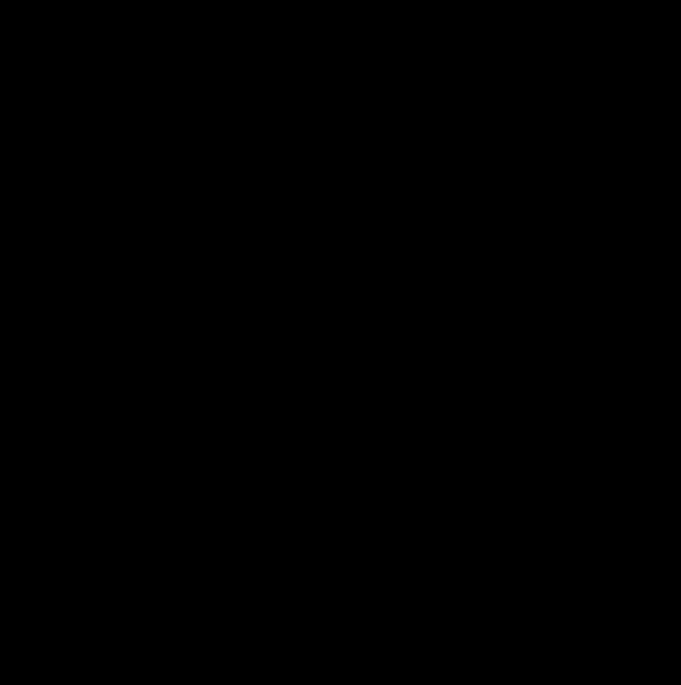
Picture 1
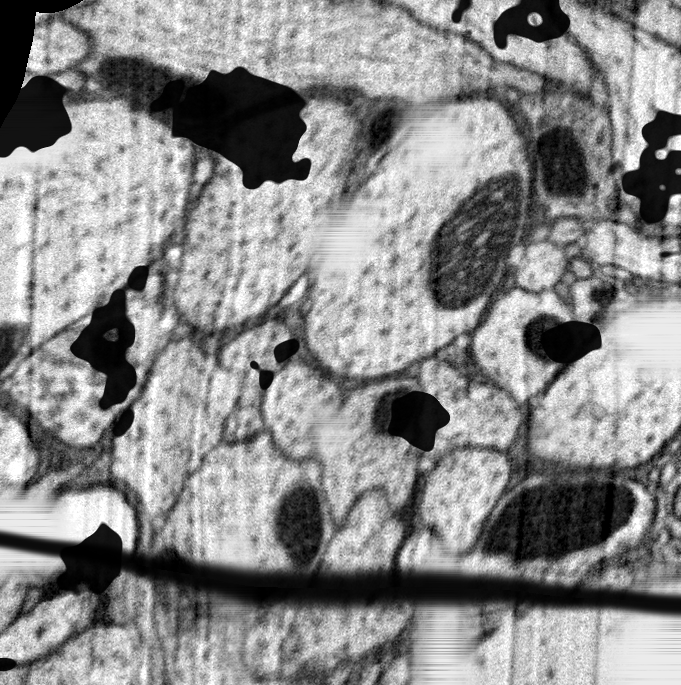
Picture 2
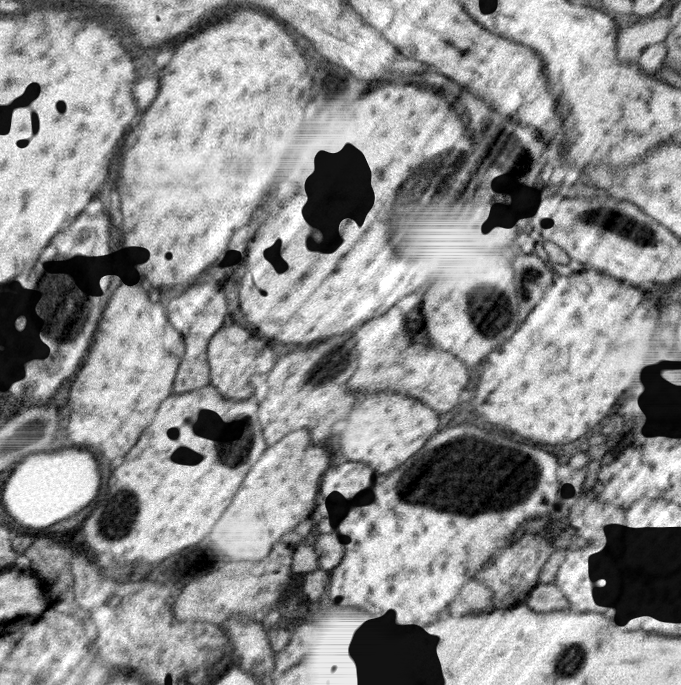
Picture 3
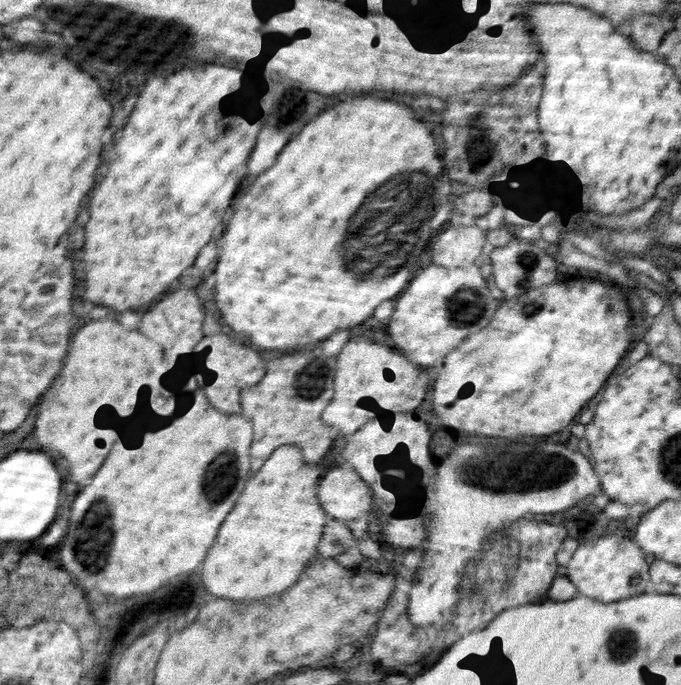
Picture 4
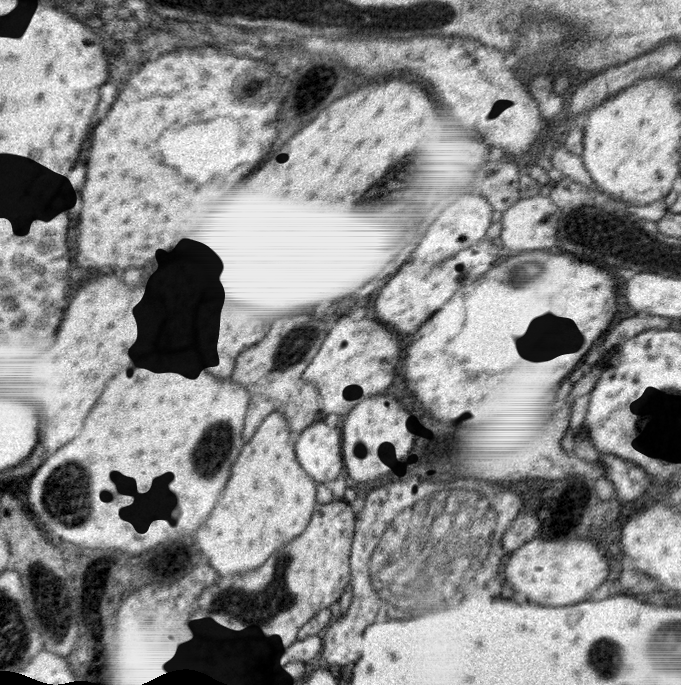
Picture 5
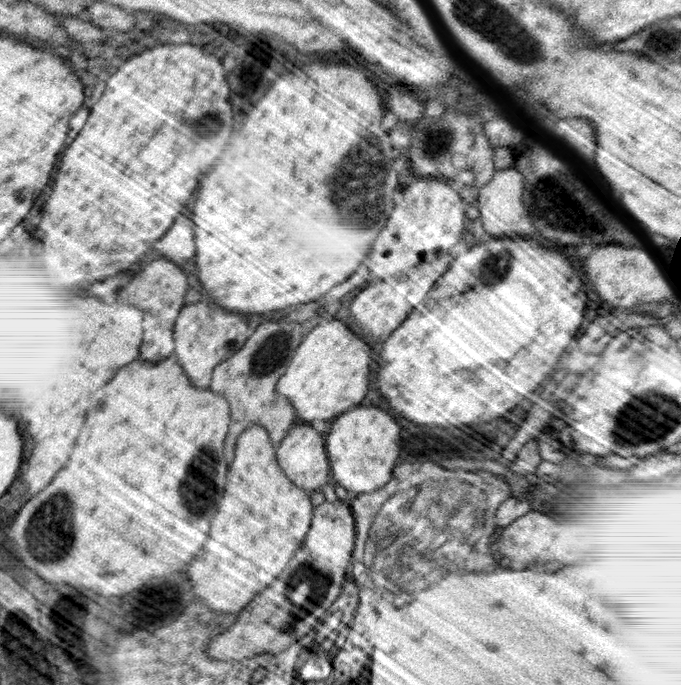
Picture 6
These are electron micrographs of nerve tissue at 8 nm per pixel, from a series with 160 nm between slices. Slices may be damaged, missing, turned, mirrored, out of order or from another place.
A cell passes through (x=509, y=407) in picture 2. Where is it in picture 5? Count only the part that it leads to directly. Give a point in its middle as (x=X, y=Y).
(x=359, y=358)

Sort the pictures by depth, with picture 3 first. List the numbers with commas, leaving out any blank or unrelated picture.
3, 2, 4, 5, 6

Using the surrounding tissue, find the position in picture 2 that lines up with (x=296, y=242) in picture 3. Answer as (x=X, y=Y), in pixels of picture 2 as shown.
(x=361, y=268)

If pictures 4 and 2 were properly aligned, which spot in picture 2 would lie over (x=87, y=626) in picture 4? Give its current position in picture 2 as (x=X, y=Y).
(x=149, y=627)

